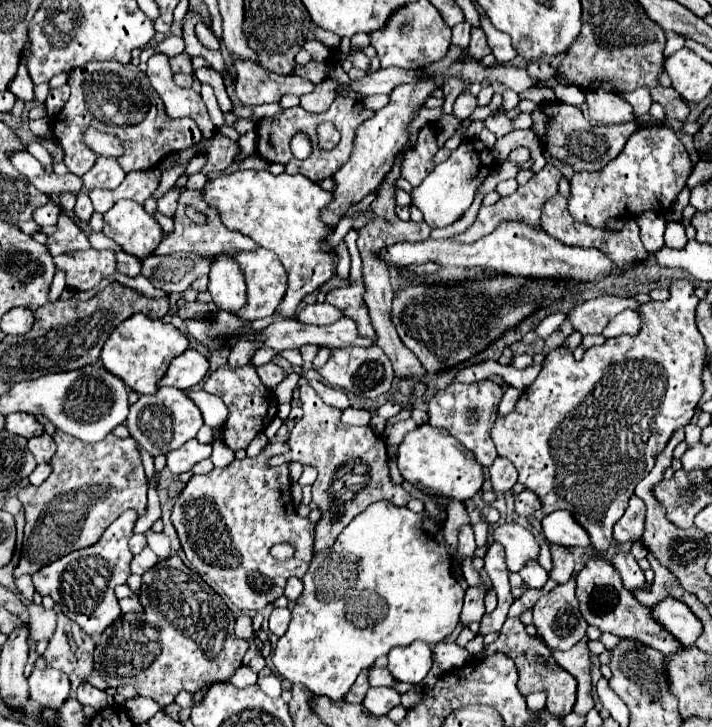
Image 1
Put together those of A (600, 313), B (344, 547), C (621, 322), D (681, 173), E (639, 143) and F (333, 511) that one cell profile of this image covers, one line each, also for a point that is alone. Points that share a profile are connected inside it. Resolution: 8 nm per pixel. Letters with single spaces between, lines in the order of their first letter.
A
B
C
D E
F

